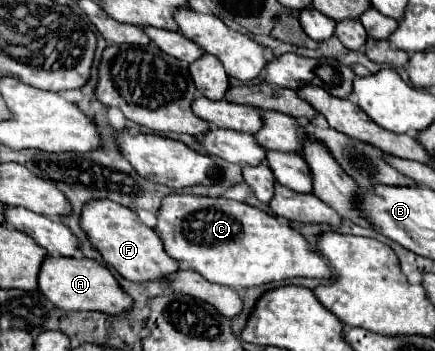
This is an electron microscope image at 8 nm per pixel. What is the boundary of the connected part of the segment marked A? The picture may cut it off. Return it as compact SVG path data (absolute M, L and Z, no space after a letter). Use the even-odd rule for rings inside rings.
M47 256L45 264L39 272L39 290L61 310L77 312L77 310L95 310L109 316L119 316L133 308L131 296L127 296L119 282L113 278L107 266L89 260L89 258L55 258Z

